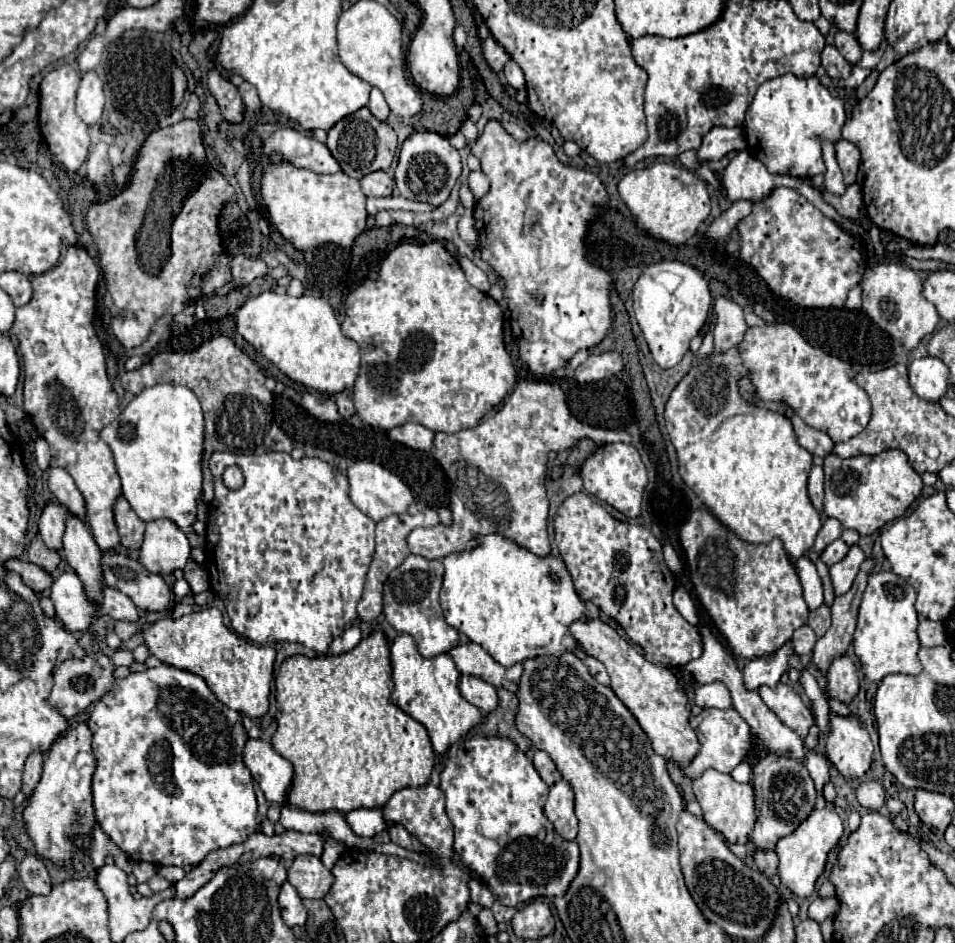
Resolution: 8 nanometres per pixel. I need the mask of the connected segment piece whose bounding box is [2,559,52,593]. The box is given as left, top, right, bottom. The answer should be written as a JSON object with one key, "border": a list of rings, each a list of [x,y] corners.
{"border":[[[8,559],[8,561],[4,561],[2,567],[4,567],[4,571],[20,575],[22,583],[26,583],[34,593],[40,593],[52,585],[52,577],[46,571],[42,571],[40,567],[36,567],[34,563],[26,563],[20,559]]]}

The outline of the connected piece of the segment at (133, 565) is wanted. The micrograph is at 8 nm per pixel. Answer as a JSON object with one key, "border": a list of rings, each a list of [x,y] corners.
{"border":[[[102,553],[102,577],[108,587],[128,595],[142,611],[166,611],[174,605],[174,595],[160,575],[146,571],[140,561],[120,553]]]}

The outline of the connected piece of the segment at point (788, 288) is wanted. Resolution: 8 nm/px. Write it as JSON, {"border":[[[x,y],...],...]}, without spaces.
{"border":[[[778,187],[760,203],[754,203],[752,213],[744,217],[736,229],[740,231],[740,257],[750,263],[758,275],[768,283],[772,293],[788,299],[800,307],[844,307],[846,293],[860,283],[864,273],[864,263],[860,255],[860,241],[846,233],[834,219],[826,217],[820,209],[806,201],[794,189]]]}

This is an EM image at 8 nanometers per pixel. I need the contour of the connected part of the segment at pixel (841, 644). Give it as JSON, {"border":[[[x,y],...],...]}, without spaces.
{"border":[[[866,559],[854,579],[852,589],[834,599],[832,627],[826,631],[824,637],[816,641],[816,647],[812,651],[812,663],[818,667],[822,675],[826,675],[830,663],[838,659],[838,655],[844,655],[848,645],[852,643],[852,635],[858,619],[858,607],[862,603],[862,595],[866,591],[866,579],[872,573],[872,569],[874,569],[874,561]]]}

